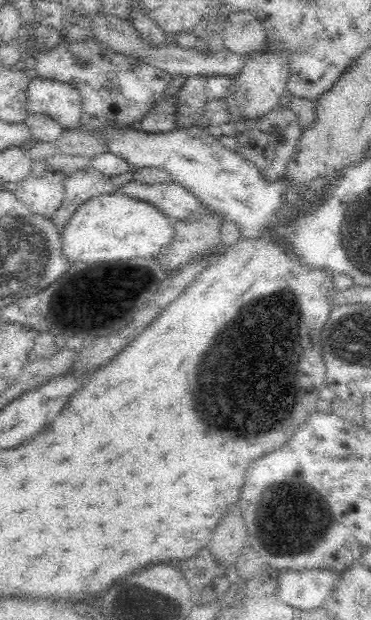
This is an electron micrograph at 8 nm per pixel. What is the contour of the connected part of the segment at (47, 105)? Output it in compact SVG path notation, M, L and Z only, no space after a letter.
M31 73L26 94L28 113L48 115L66 129L73 129L79 124L83 110L82 97L71 85L41 79Z

